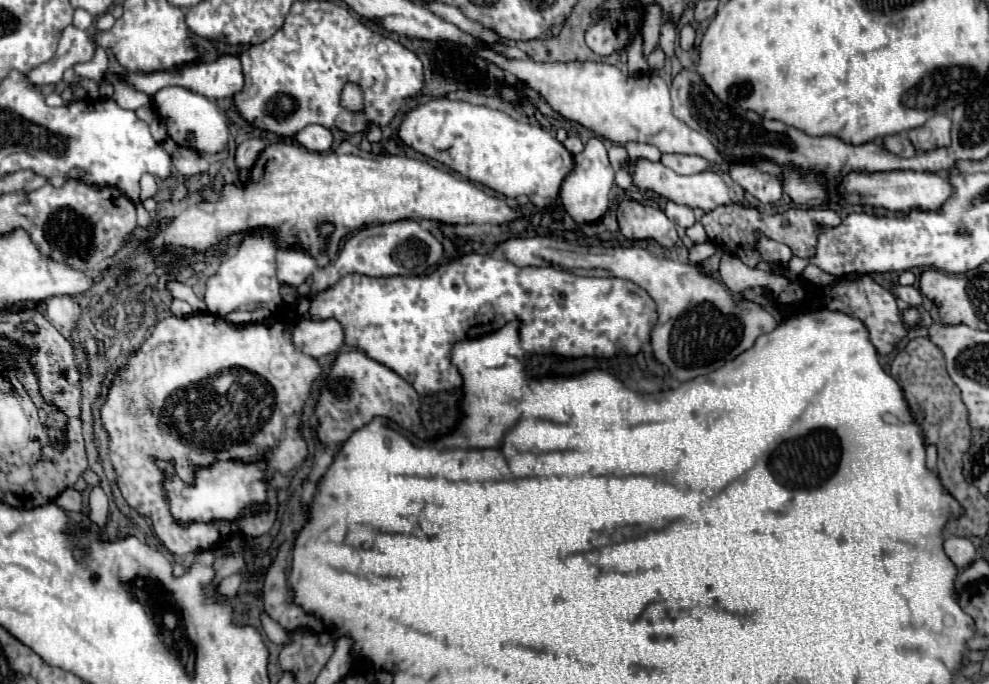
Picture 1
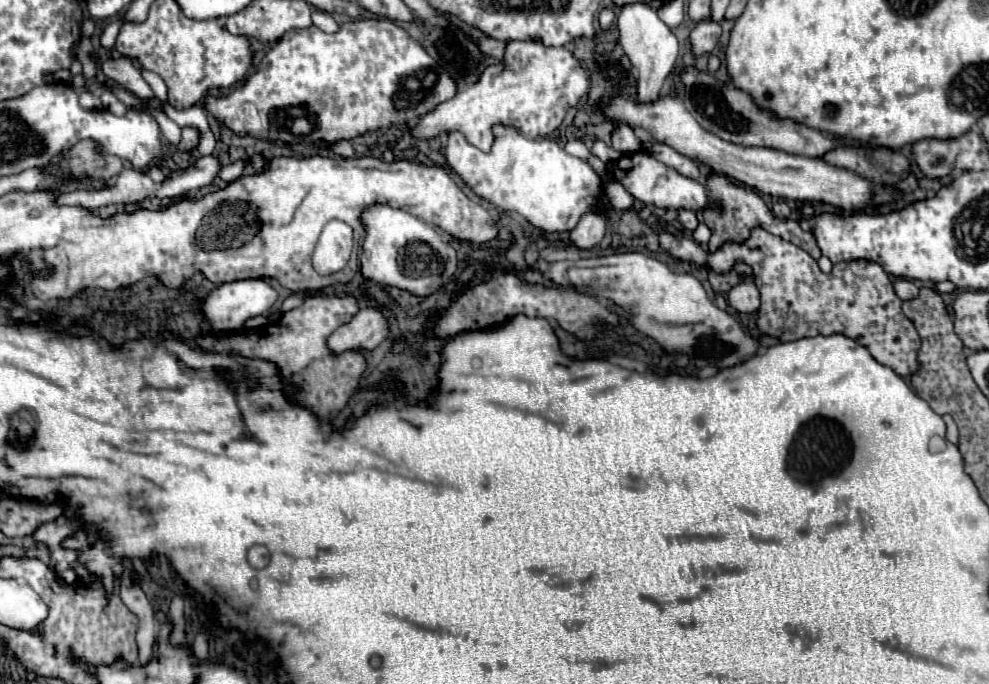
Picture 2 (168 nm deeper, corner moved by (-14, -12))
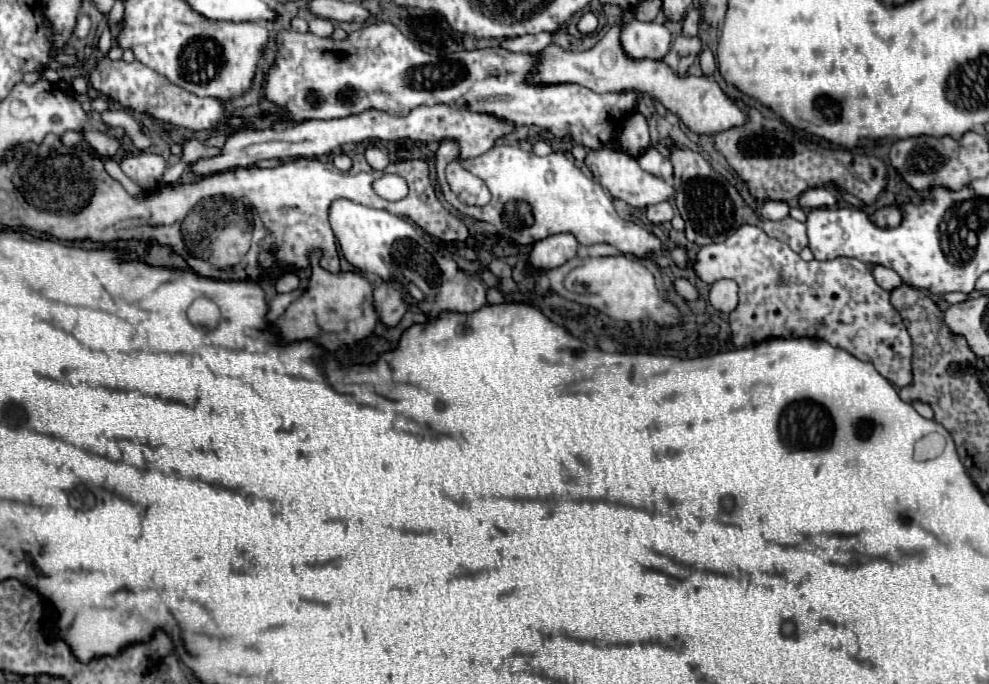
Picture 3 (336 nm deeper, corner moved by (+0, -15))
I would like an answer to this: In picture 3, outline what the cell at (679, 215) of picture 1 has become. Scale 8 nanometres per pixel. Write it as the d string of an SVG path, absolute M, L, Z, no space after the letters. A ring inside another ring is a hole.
M661 201L661 203L655 203L655 205L649 205L647 207L647 219L655 225L659 223L667 223L673 219L673 207L669 201Z

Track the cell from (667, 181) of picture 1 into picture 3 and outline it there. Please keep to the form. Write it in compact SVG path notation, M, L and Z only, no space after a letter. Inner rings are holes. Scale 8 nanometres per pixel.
M605 147L605 149L599 149L599 151L587 151L585 165L587 165L589 171L593 173L593 177L595 177L613 197L623 199L623 201L629 203L631 207L643 209L643 207L647 207L647 205L667 201L667 199L671 199L671 197L675 195L675 189L673 189L667 181L663 181L663 179L659 179L659 177L643 171L643 169L639 167L639 163L637 163L631 155L627 155L625 151L621 151L621 149Z

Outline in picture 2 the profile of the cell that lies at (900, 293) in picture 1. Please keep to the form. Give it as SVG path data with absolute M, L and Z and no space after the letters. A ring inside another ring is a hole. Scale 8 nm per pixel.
M895 280L893 282L893 288L895 288L895 294L901 298L901 300L915 300L915 296L919 296L919 286L911 280Z

